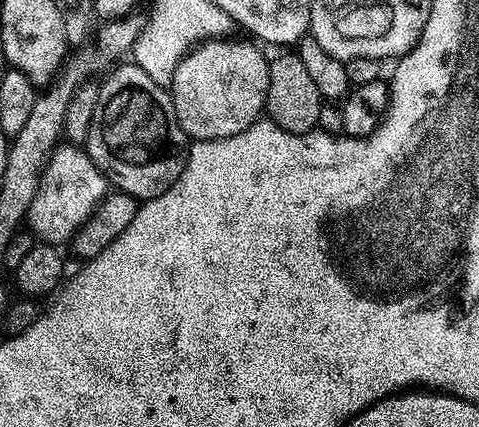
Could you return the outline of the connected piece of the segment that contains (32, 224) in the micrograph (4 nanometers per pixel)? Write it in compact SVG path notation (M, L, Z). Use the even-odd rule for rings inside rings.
M58 146L49 155L41 181L33 201L29 206L27 217L28 231L40 243L54 246L65 246L65 243L76 234L77 228L85 224L85 219L97 208L97 203L105 196L107 181L81 146Z

